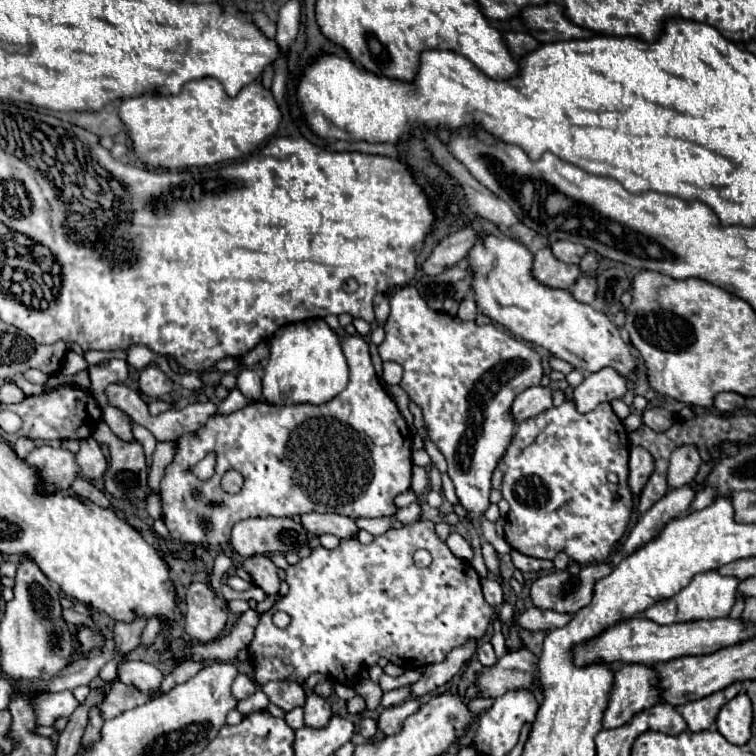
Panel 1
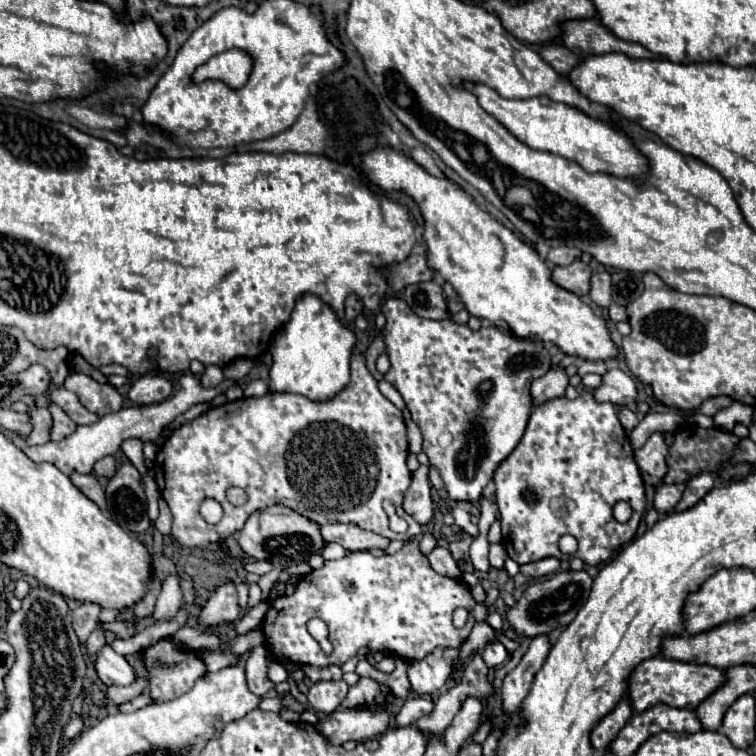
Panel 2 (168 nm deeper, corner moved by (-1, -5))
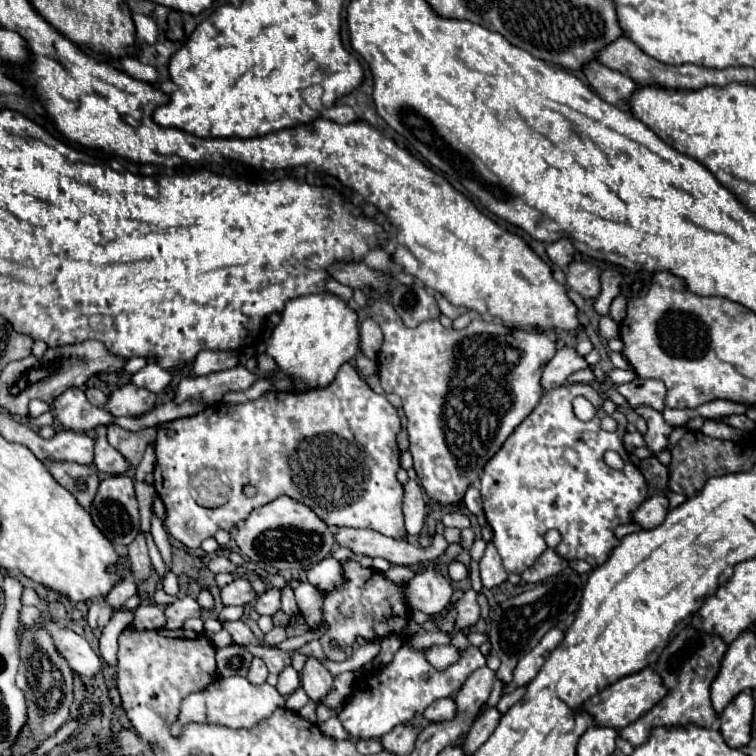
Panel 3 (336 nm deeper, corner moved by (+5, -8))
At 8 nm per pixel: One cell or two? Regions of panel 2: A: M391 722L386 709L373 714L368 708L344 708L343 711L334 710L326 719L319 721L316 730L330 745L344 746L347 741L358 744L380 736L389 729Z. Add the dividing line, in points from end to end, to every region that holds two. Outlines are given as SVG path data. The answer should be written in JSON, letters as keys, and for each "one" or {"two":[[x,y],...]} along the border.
{"A":"one"}

